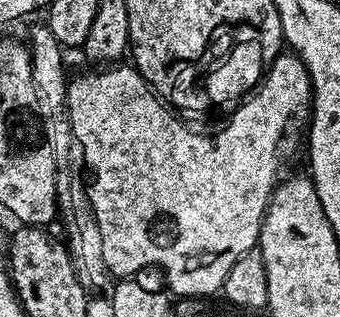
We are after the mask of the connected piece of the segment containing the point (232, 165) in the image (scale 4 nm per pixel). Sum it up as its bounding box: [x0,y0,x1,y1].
[66,52,312,299]

